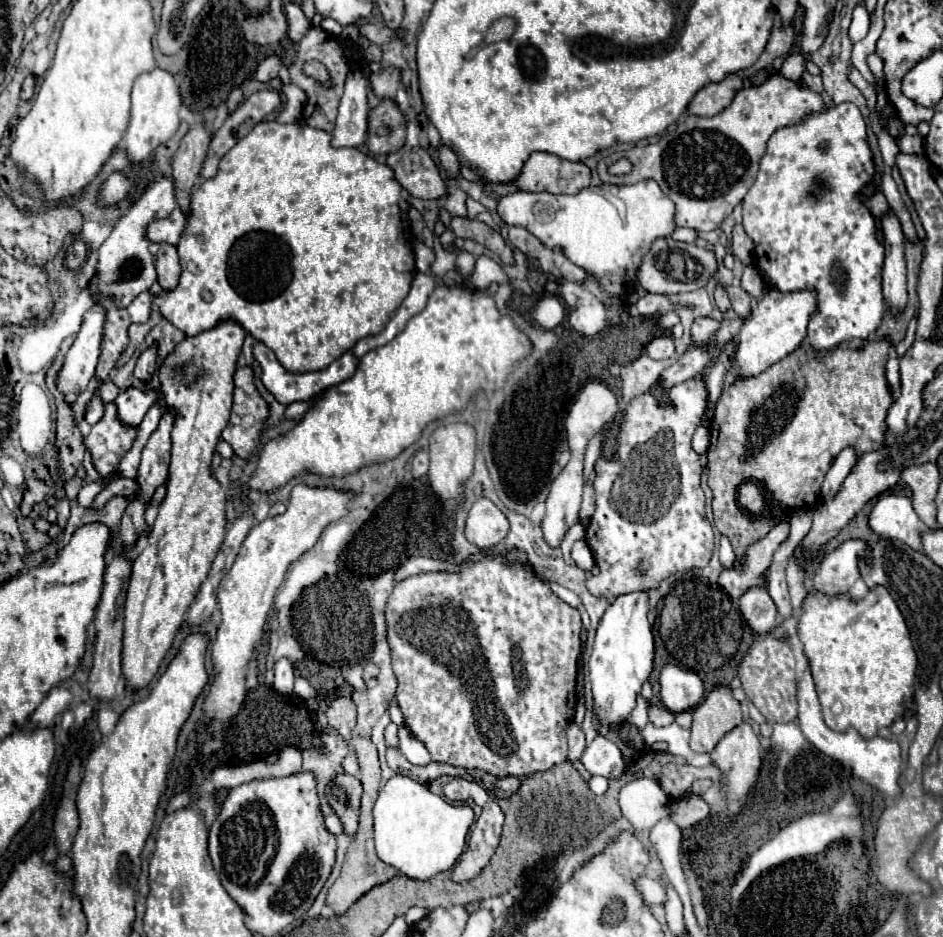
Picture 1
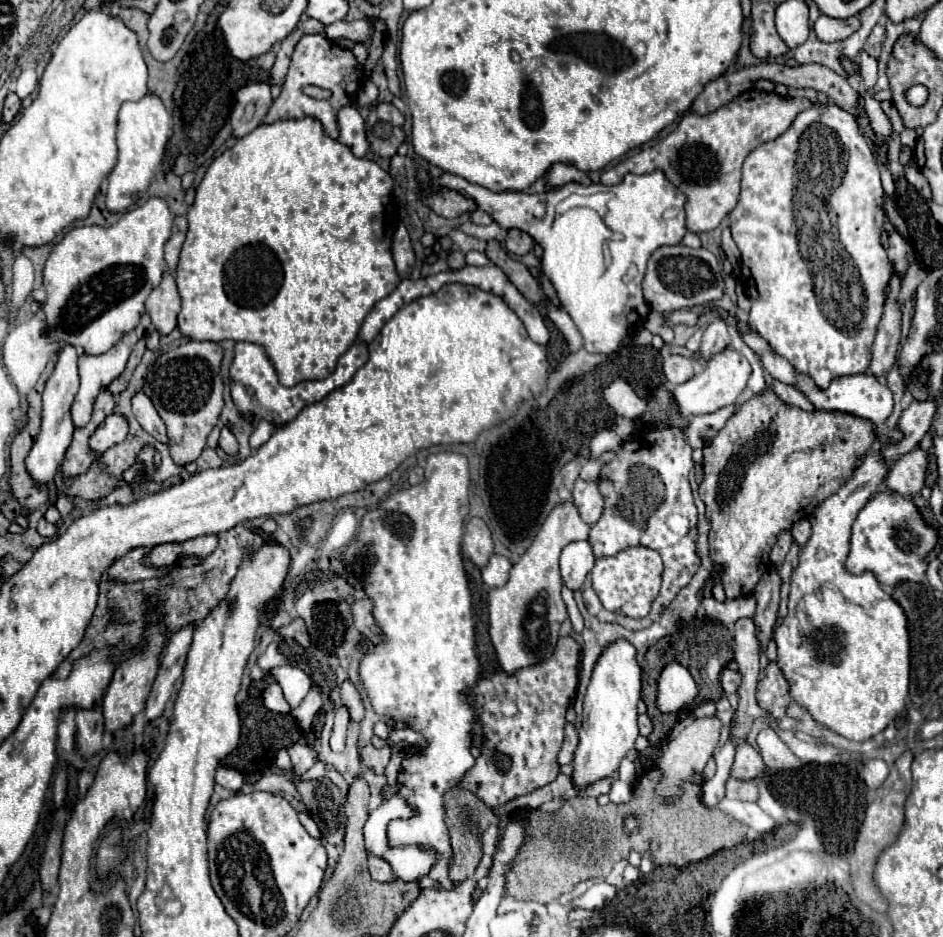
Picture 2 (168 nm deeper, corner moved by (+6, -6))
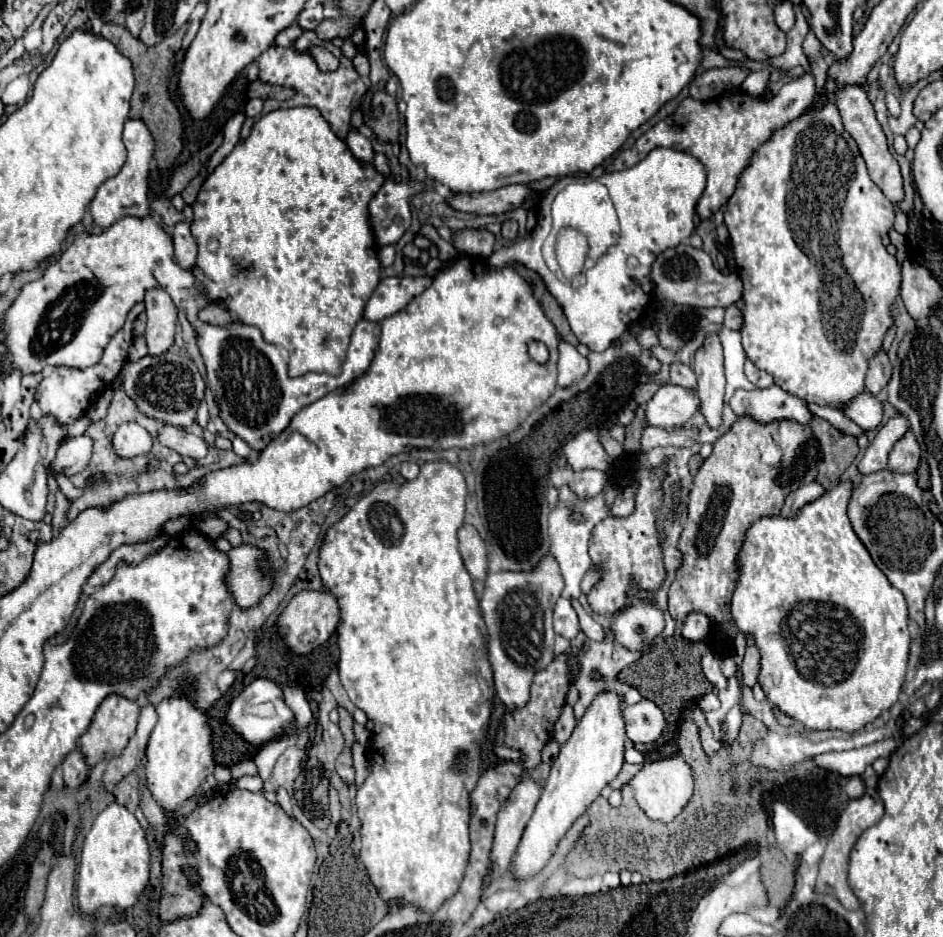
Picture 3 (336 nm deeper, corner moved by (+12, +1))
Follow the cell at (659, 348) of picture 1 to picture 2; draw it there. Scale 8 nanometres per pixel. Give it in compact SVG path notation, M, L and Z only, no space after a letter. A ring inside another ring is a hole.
M669 354L663 360L663 372L665 372L671 386L677 386L677 384L683 384L685 380L689 380L689 376L693 376L693 370L695 370L693 362L685 360L683 356Z

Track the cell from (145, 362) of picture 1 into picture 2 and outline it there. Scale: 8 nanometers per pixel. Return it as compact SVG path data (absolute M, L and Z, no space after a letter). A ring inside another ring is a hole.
M137 390L131 398L131 408L133 408L133 414L135 418L139 420L139 424L149 432L153 434L157 440L161 442L167 442L167 434L165 434L165 424L163 420L159 418L151 398L143 392L143 390Z

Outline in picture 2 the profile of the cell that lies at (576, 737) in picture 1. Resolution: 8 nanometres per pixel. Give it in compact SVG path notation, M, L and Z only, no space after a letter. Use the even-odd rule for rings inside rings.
M567 724L565 726L565 740L563 740L563 746L561 746L561 752L559 752L559 764L569 764L573 760L573 754L577 750L577 732L573 728L573 724Z

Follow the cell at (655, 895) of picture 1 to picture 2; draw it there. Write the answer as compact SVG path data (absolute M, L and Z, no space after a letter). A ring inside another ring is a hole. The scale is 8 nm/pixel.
M599 882L591 886L579 900L575 900L573 908L601 908L603 904L609 904L615 900L615 894L619 892L619 886L613 886L609 882Z

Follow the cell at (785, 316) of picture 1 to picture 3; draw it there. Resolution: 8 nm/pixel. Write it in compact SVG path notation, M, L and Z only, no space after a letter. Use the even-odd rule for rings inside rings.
M665 383L645 407L645 425L671 431L685 425L697 411L699 401L695 401L695 391Z

